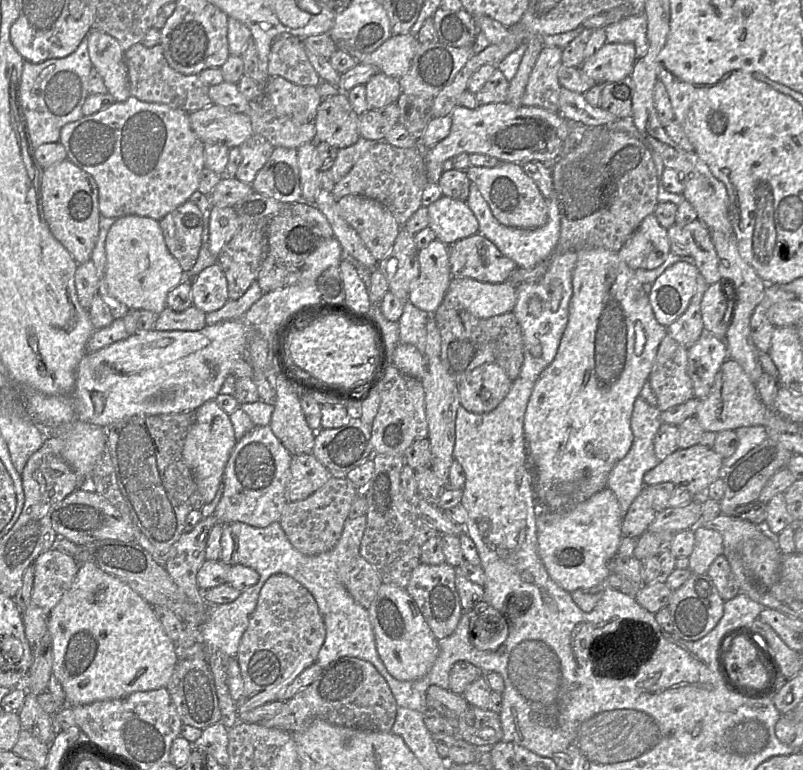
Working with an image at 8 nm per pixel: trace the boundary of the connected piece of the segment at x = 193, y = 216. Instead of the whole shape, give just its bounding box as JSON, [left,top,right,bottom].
[160,200,203,273]

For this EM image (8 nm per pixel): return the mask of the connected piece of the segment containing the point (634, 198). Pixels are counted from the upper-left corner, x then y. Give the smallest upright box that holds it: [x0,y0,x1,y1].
[505,125,658,286]

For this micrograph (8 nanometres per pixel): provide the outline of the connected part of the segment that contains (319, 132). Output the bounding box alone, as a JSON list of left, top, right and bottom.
[315,91,361,149]

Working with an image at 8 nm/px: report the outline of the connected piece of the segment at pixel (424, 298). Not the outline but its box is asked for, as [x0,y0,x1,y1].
[408,240,452,315]

